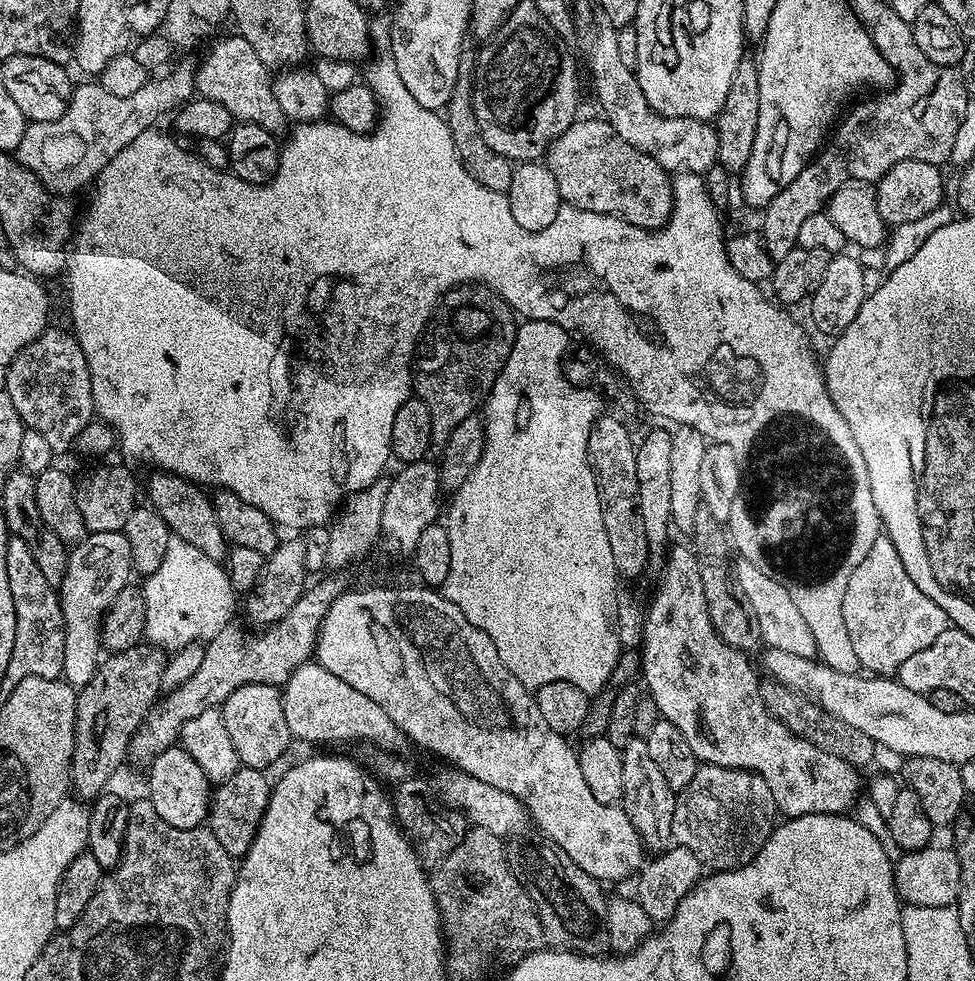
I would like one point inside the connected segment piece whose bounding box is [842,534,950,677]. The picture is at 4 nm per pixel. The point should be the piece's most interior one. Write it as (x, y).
(888, 619)

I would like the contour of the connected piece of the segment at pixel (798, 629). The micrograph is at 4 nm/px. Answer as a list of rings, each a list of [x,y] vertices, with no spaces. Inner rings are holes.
[[[740,556],[732,562],[733,576],[737,588],[745,599],[759,628],[761,643],[767,648],[783,650],[788,654],[813,659],[816,656],[816,643],[806,620],[798,611],[796,603],[791,601],[781,579],[776,580],[764,572],[750,559]]]

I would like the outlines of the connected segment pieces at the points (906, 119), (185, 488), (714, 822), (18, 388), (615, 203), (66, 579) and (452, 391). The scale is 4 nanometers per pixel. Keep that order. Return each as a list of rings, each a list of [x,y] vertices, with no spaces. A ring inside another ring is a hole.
[[[870,98],[846,116],[835,125],[831,137],[836,153],[832,157],[821,155],[815,162],[809,162],[790,186],[764,205],[762,239],[773,261],[786,258],[789,250],[797,247],[798,228],[802,222],[806,222],[810,214],[821,211],[838,186],[850,179],[865,182],[881,180],[891,168],[898,166],[898,162],[907,160],[943,165],[943,160],[947,161],[952,155],[952,132],[958,134],[957,124],[916,124],[912,116],[900,116],[900,112],[896,112],[896,120],[892,120],[892,112],[884,112],[884,104],[874,104]]]
[[[159,470],[151,474],[153,476],[148,480],[147,503],[160,515],[162,522],[166,522],[169,532],[182,538],[182,542],[194,546],[194,550],[198,550],[206,558],[217,562],[227,561],[230,541],[225,536],[222,526],[219,525],[213,497],[209,493],[204,493],[207,491],[201,485],[187,480],[184,476]]]
[[[701,763],[694,778],[679,789],[674,806],[672,840],[679,847],[690,850],[705,869],[725,872],[751,862],[772,837],[777,823],[774,794],[770,794],[770,786],[766,786],[758,774],[741,768]]]
[[[55,326],[49,327],[34,342],[30,342],[10,362],[3,387],[10,394],[10,402],[18,409],[25,428],[38,430],[46,442],[50,442],[53,453],[60,454],[73,447],[83,428],[94,420],[96,407],[92,401],[92,375],[86,362],[86,354],[82,354],[82,346],[75,335],[63,332]]]
[[[578,118],[556,139],[546,153],[550,174],[558,182],[561,201],[591,213],[622,215],[634,226],[645,230],[663,228],[672,217],[672,176],[665,168],[658,166],[650,154],[634,150],[630,142],[623,141],[614,126],[603,118]]]
[[[94,532],[68,554],[67,568],[59,584],[60,609],[64,618],[63,677],[72,687],[88,684],[102,656],[101,625],[116,596],[131,581],[133,554],[123,532]],[[102,542],[112,542],[112,548]]]
[[[480,282],[452,289],[440,301],[414,353],[415,395],[430,410],[430,430],[436,434],[458,426],[487,401],[494,382],[506,366],[516,341],[517,317],[511,306]]]

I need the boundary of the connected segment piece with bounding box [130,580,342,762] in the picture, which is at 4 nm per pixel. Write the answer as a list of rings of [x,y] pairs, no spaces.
[[[332,580],[314,584],[302,593],[300,601],[289,610],[286,618],[257,631],[260,632],[257,636],[251,636],[237,626],[229,626],[207,641],[202,666],[186,682],[169,691],[132,736],[131,759],[150,762],[162,754],[162,750],[173,747],[179,741],[186,722],[198,717],[204,710],[220,708],[224,700],[234,694],[234,690],[253,684],[283,685],[288,676],[298,670],[298,666],[309,663],[316,651],[316,639],[320,637],[320,627],[328,608],[342,591],[341,585],[336,585]]]

